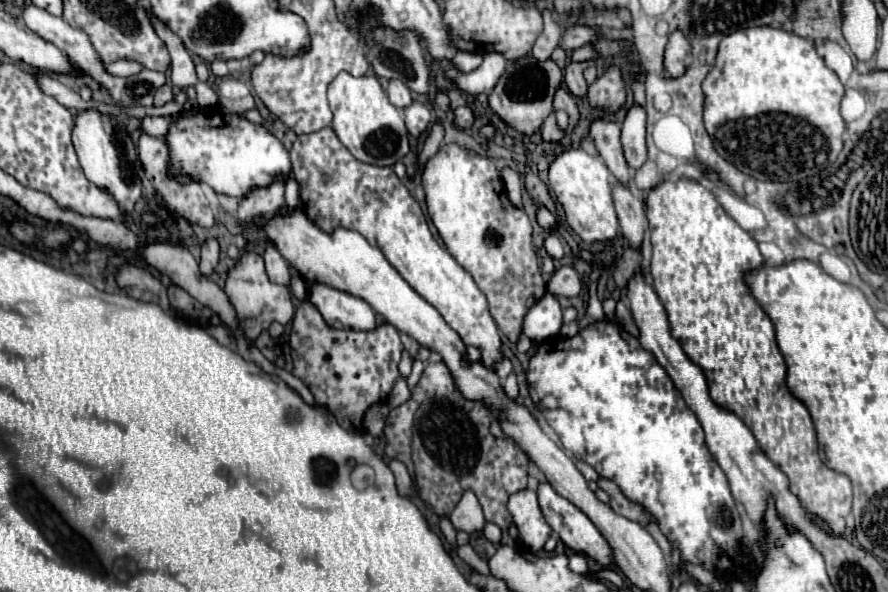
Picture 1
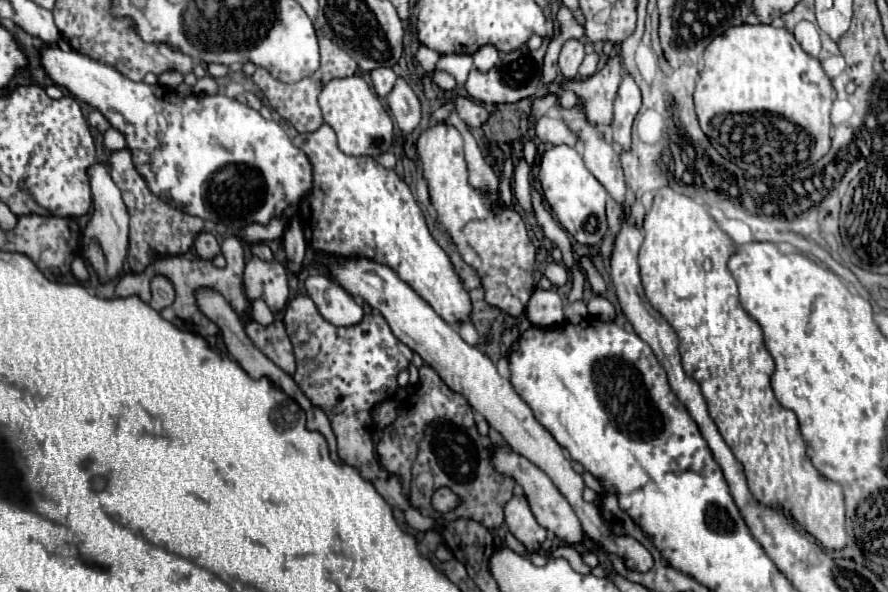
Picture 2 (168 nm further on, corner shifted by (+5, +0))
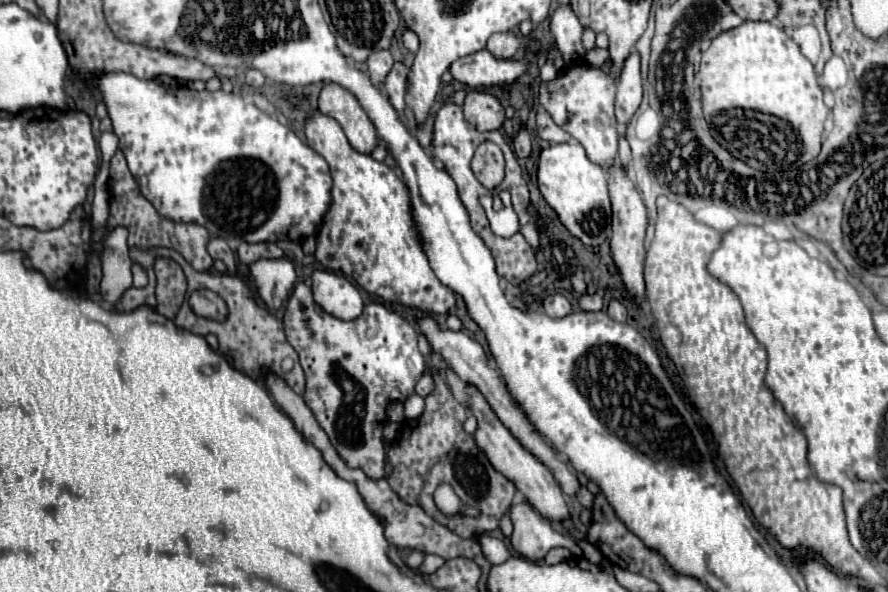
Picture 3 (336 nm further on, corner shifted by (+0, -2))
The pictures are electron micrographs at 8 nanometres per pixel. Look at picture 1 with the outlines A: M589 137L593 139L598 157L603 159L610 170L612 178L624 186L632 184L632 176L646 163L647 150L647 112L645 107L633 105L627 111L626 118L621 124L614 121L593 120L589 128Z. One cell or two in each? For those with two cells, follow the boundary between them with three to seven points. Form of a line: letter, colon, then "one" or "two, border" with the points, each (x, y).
A: two, border (621, 124), (620, 143), (624, 159), (632, 173)

